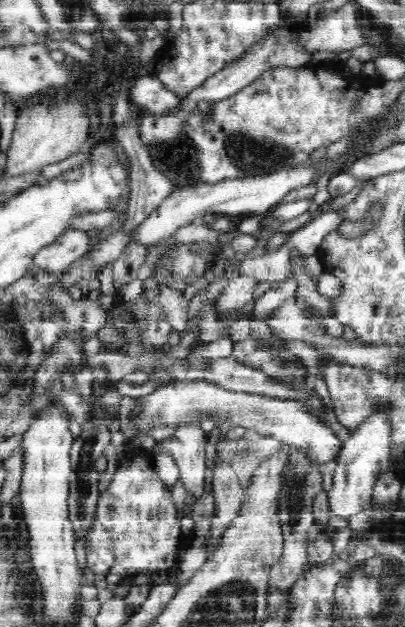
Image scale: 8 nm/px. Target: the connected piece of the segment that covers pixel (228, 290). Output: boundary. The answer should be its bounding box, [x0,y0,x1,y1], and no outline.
[215,274,259,319]

